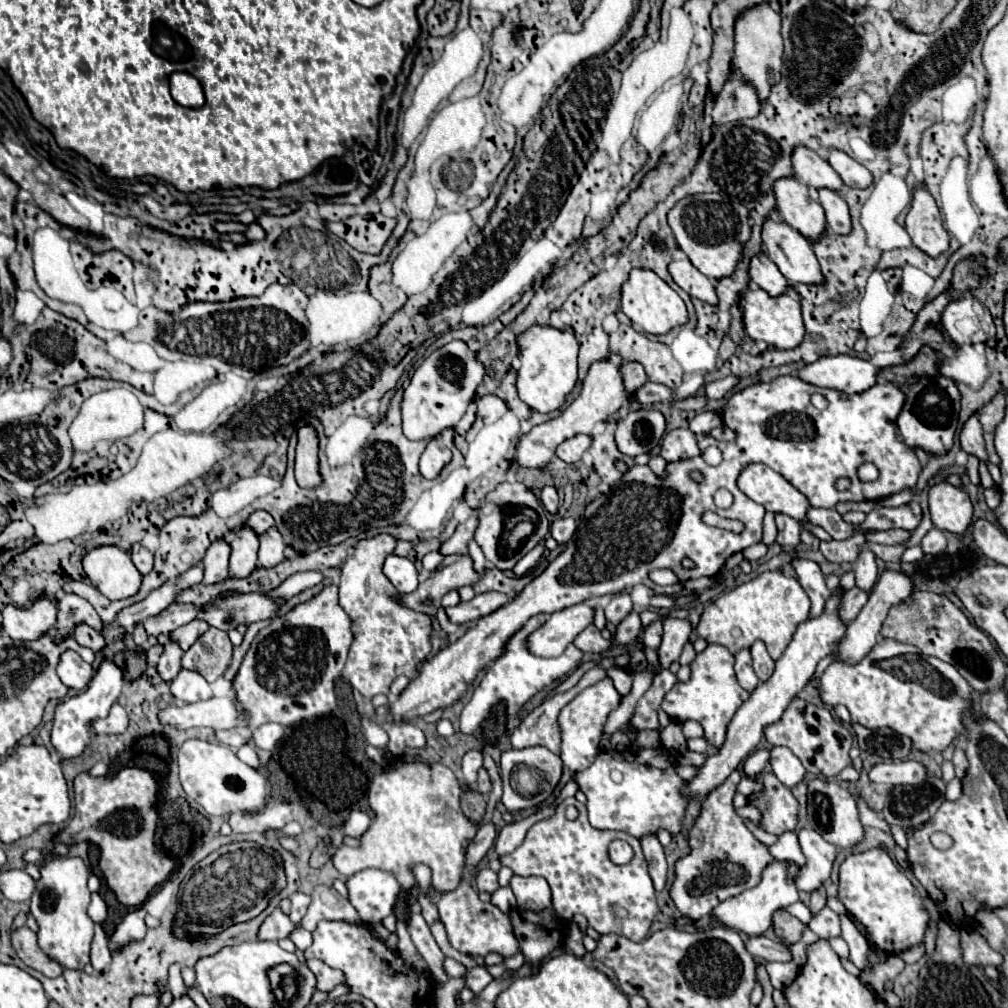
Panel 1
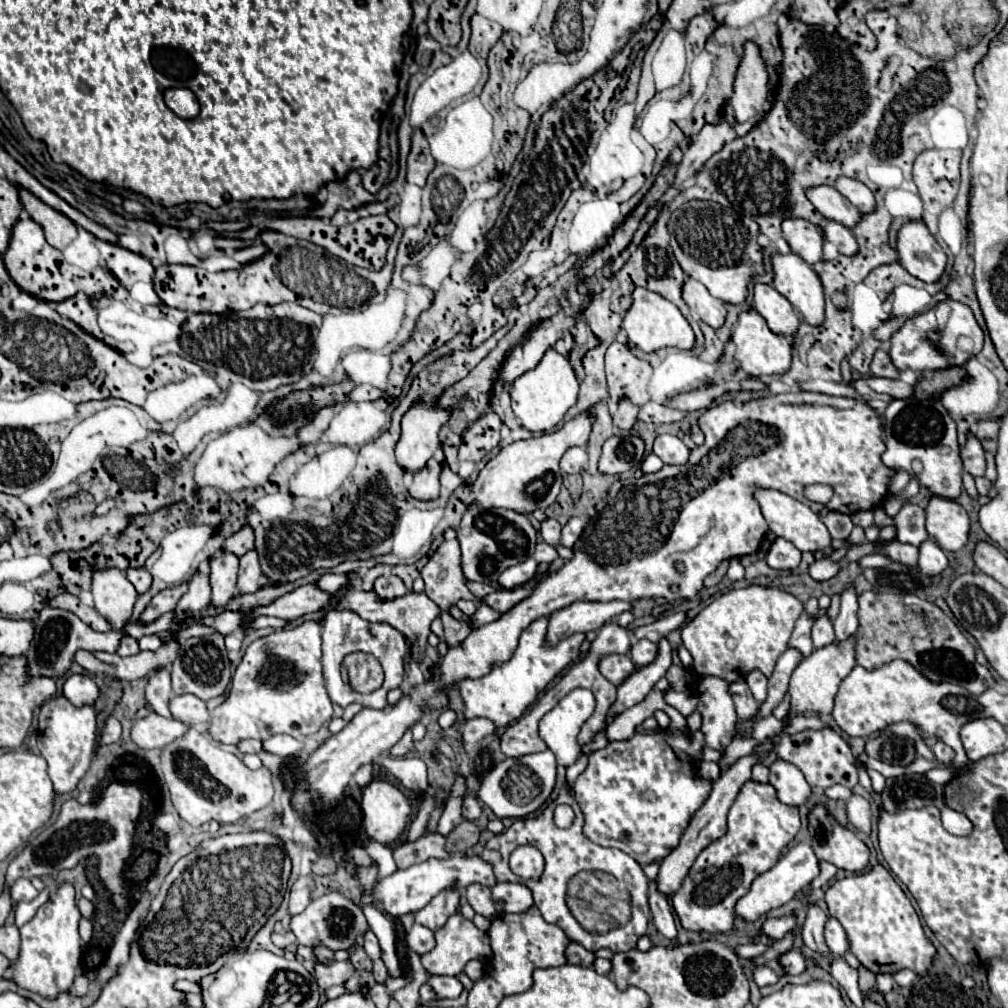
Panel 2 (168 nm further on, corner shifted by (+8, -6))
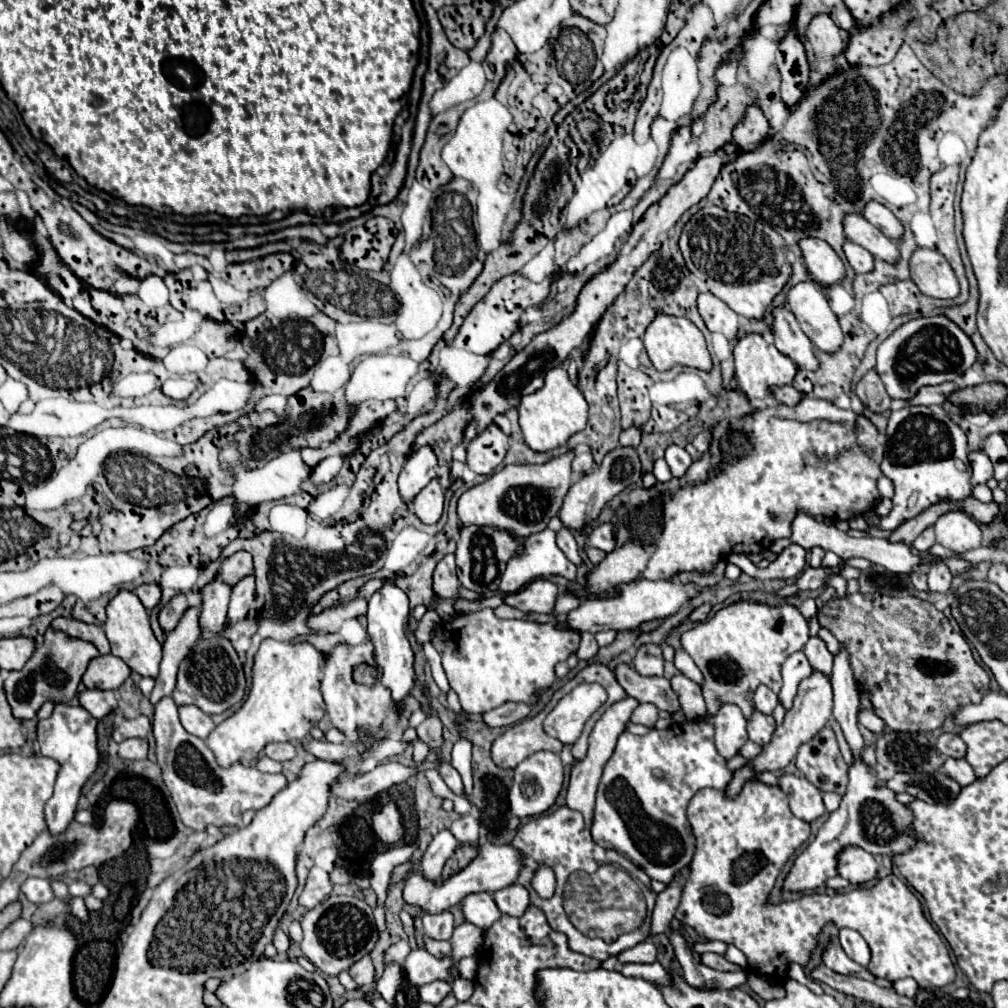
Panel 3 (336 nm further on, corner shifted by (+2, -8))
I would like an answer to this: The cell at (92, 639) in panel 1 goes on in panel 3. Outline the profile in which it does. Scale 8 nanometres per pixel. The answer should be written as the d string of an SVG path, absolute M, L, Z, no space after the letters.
M109 654L109 656L93 658L81 680L83 680L85 688L117 690L125 682L127 676L129 676L129 668L121 660L115 660Z

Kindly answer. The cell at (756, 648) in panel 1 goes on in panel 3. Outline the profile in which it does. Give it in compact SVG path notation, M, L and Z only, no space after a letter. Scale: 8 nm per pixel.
M765 686L757 688L757 692L755 692L755 708L757 708L757 712L761 712L761 714L773 714L775 706L777 706L777 694L771 692Z

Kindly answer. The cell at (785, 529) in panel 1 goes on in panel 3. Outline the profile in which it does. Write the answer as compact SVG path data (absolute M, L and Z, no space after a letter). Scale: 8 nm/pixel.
M791 544L789 548L785 548L779 554L779 558L775 562L771 562L767 568L753 566L753 562L749 558L745 558L743 554L729 554L727 560L737 564L749 576L761 578L761 580L773 580L773 578L793 580L793 578L797 578L797 574L801 574L805 570L805 550L799 544Z

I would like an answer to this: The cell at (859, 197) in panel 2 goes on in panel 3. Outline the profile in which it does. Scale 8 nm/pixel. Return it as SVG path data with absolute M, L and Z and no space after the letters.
M873 202L873 204L869 204L869 208L865 208L863 216L875 228L879 228L887 238L891 238L891 240L901 240L903 238L903 224L895 218L895 214L887 206L883 206L879 202Z

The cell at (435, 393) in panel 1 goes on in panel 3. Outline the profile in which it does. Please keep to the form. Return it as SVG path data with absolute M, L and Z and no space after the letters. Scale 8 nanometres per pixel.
M429 446L407 456L407 462L399 474L399 494L405 504L413 502L413 498L437 476L435 466L437 458Z

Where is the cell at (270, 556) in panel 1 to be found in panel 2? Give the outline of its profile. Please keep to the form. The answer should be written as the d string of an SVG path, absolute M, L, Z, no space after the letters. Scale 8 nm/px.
M249 550L245 556L241 556L241 566L239 566L239 580L237 580L237 590L239 594L245 592L255 592L261 586L263 580L263 570L259 562L259 554L255 550Z

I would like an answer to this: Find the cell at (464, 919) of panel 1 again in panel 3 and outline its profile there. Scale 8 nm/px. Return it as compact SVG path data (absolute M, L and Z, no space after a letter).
M421 948L409 952L409 956L403 962L403 970L409 984L417 988L433 980L445 980L449 974L459 976L459 972L453 968L451 958L437 960L435 956L431 956L427 950L421 950Z

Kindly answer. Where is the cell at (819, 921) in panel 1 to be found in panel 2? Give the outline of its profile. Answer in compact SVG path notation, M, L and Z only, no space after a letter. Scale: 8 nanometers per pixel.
M827 918L823 936L825 936L825 944L833 952L833 956L843 956L845 950L849 948L847 934L845 934L843 926L839 924L839 920L835 920L835 918Z

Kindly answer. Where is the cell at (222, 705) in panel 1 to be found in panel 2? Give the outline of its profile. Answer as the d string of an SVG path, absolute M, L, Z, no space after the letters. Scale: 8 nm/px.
M149 712L149 716L135 720L131 728L131 738L141 748L165 748L173 740L187 734L191 726L177 718L165 718L157 712Z

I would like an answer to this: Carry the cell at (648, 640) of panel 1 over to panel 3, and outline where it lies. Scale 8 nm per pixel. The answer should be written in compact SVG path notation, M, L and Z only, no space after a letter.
M645 644L637 650L633 666L641 676L663 676L663 656L657 644Z

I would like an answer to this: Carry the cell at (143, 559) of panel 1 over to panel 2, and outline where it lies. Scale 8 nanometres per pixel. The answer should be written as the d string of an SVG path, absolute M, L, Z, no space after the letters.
M145 566L143 568L127 568L127 578L139 594L149 590L149 586L151 586L151 574L147 572Z

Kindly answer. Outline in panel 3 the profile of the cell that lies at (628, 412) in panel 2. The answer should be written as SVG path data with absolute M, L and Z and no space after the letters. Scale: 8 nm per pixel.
M629 428L629 430L623 430L623 432L621 432L619 444L621 444L621 446L637 448L637 446L639 446L639 440L641 440L641 430L639 430L639 428Z

